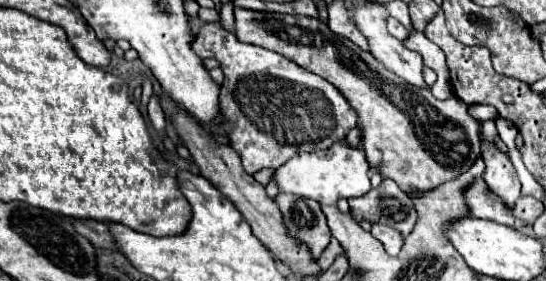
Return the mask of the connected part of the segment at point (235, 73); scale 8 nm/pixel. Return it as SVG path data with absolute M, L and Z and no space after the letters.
M202 23L196 37L192 39L192 51L200 59L216 59L220 69L224 71L224 83L220 89L220 131L226 131L228 143L240 155L244 171L250 175L264 167L280 167L298 151L320 151L332 147L346 137L350 129L356 127L356 113L344 101L342 93L328 83L326 79L302 69L300 65L292 63L290 59L282 57L280 53L268 51L264 47L240 43L236 33L230 33L222 27Z

